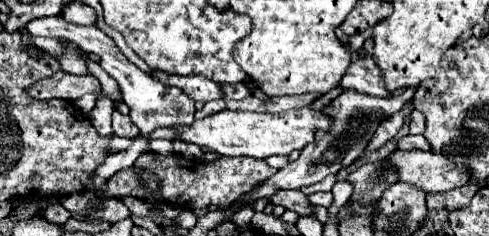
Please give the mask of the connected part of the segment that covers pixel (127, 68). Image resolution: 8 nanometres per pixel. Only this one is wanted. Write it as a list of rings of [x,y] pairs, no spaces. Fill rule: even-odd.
[[[47,16],[47,18],[37,18],[37,20],[31,20],[27,26],[25,26],[33,36],[51,36],[51,38],[67,38],[69,42],[77,44],[79,48],[83,48],[85,52],[93,52],[101,58],[101,68],[113,76],[123,92],[123,102],[131,108],[131,120],[135,122],[135,126],[139,126],[141,130],[141,136],[133,142],[131,148],[127,148],[125,152],[119,152],[115,156],[109,156],[109,160],[105,164],[101,164],[101,168],[97,170],[97,180],[105,180],[109,176],[113,176],[117,170],[125,168],[125,166],[131,166],[135,156],[141,156],[143,152],[148,152],[149,146],[149,132],[153,132],[155,128],[163,128],[163,126],[189,126],[193,124],[193,114],[195,114],[195,102],[185,96],[181,92],[181,88],[175,88],[175,86],[165,86],[161,84],[157,78],[153,78],[151,74],[139,70],[135,64],[131,64],[125,54],[115,46],[115,42],[105,34],[101,32],[97,26],[79,26],[79,24],[71,24],[67,20],[63,20],[63,16]]]

